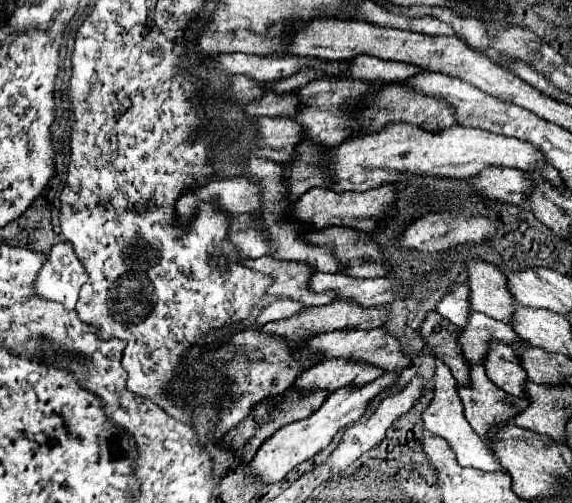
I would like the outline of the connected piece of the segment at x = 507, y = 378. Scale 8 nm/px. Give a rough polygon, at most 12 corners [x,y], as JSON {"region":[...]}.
{"region":[[490,340],[484,358],[488,378],[522,398],[522,366],[508,344]]}

